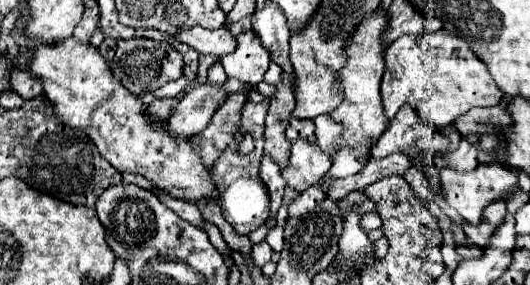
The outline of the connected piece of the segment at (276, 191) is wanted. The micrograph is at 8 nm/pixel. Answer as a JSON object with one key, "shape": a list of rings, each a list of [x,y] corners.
{"shape":[[[263,155],[261,159],[261,167],[259,167],[259,175],[263,179],[263,183],[267,185],[269,189],[269,197],[271,197],[271,217],[277,215],[277,209],[281,205],[281,199],[283,199],[283,191],[285,191],[285,181],[279,173],[279,165],[275,161],[271,161],[271,157]]]}

